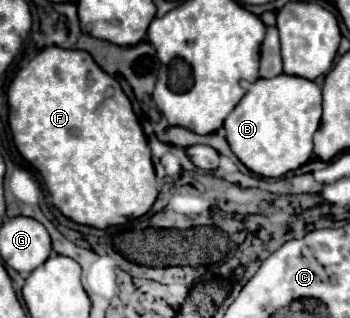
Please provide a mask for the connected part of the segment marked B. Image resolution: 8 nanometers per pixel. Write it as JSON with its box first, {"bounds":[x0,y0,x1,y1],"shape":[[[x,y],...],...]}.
{"bounds":[224,76,322,178],"shape":[[[298,76],[256,80],[224,122],[226,140],[238,160],[258,176],[280,178],[312,158],[312,136],[320,126],[322,90]]]}

